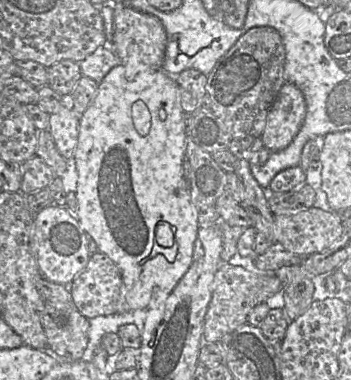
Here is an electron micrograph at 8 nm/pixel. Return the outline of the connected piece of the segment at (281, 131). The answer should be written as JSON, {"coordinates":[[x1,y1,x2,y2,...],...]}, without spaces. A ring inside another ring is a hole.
{"coordinates":[[286,81,269,111,261,136,263,144,271,152,287,148,301,129,306,112,303,92]]}

